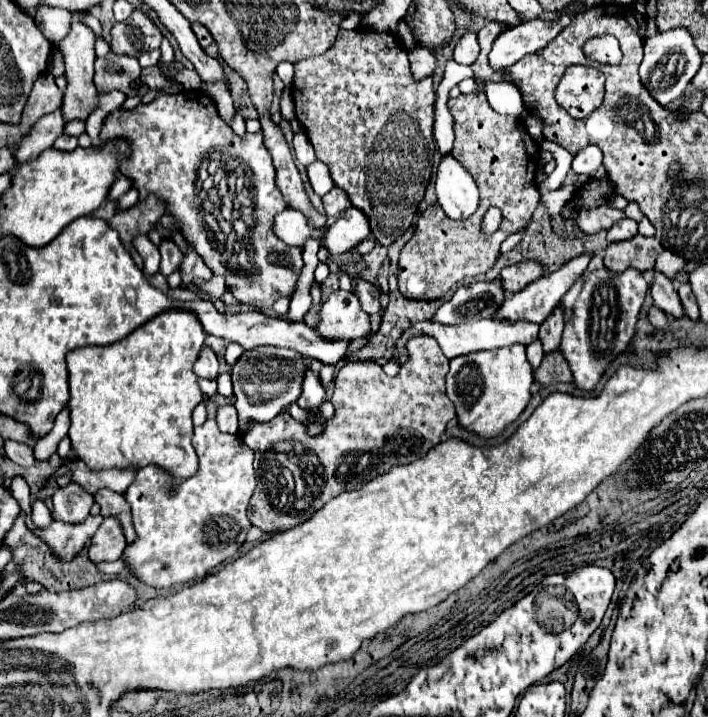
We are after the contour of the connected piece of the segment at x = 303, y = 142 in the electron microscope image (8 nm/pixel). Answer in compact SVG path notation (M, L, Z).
M303 132L295 134L295 138L293 138L293 150L295 150L297 160L299 160L303 166L311 164L311 160L315 158L315 150L313 150L311 142L307 140L307 136L305 136Z

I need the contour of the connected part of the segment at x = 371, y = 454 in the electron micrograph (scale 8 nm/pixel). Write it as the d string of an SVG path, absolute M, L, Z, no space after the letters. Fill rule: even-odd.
M417 336L409 340L409 362L395 378L389 378L373 360L343 364L335 376L335 416L325 422L321 434L307 434L305 424L293 420L289 412L281 412L265 424L253 422L243 434L245 444L255 452L257 472L257 488L247 510L251 524L263 532L283 532L309 520L337 494L361 488L395 464L425 456L429 448L439 444L447 422L455 416L455 406L445 394L447 370L449 360L435 338ZM283 444L289 448L287 452ZM297 446L301 452L295 452Z

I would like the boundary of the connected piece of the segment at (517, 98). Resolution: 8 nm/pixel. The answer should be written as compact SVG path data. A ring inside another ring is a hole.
M495 82L495 84L484 84L487 100L493 110L497 110L499 114L511 114L511 116L521 116L523 114L523 100L521 100L521 92L507 82Z

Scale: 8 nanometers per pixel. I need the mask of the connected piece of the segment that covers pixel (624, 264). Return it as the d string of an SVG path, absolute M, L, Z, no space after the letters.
M635 234L627 242L615 242L609 244L605 250L605 266L609 270L625 270L625 268L637 268L639 272L649 272L655 266L657 256L665 248L655 236L643 236Z

